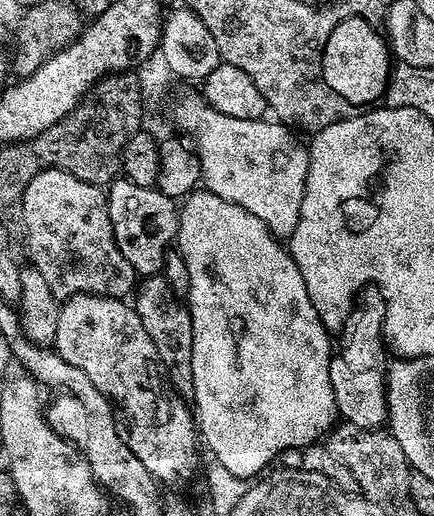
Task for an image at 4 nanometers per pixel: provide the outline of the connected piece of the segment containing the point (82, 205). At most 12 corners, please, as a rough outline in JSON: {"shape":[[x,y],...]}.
{"shape":[[45,168],[22,198],[24,251],[59,301],[126,299],[132,265],[107,192]]}

